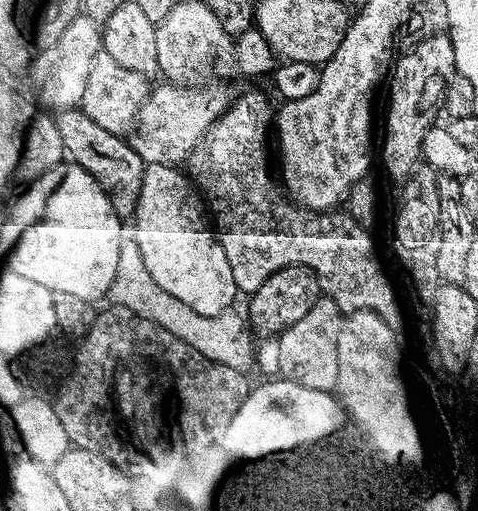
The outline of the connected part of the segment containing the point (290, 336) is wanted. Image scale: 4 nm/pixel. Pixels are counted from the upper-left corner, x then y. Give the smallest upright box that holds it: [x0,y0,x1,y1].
[278,297,345,392]

